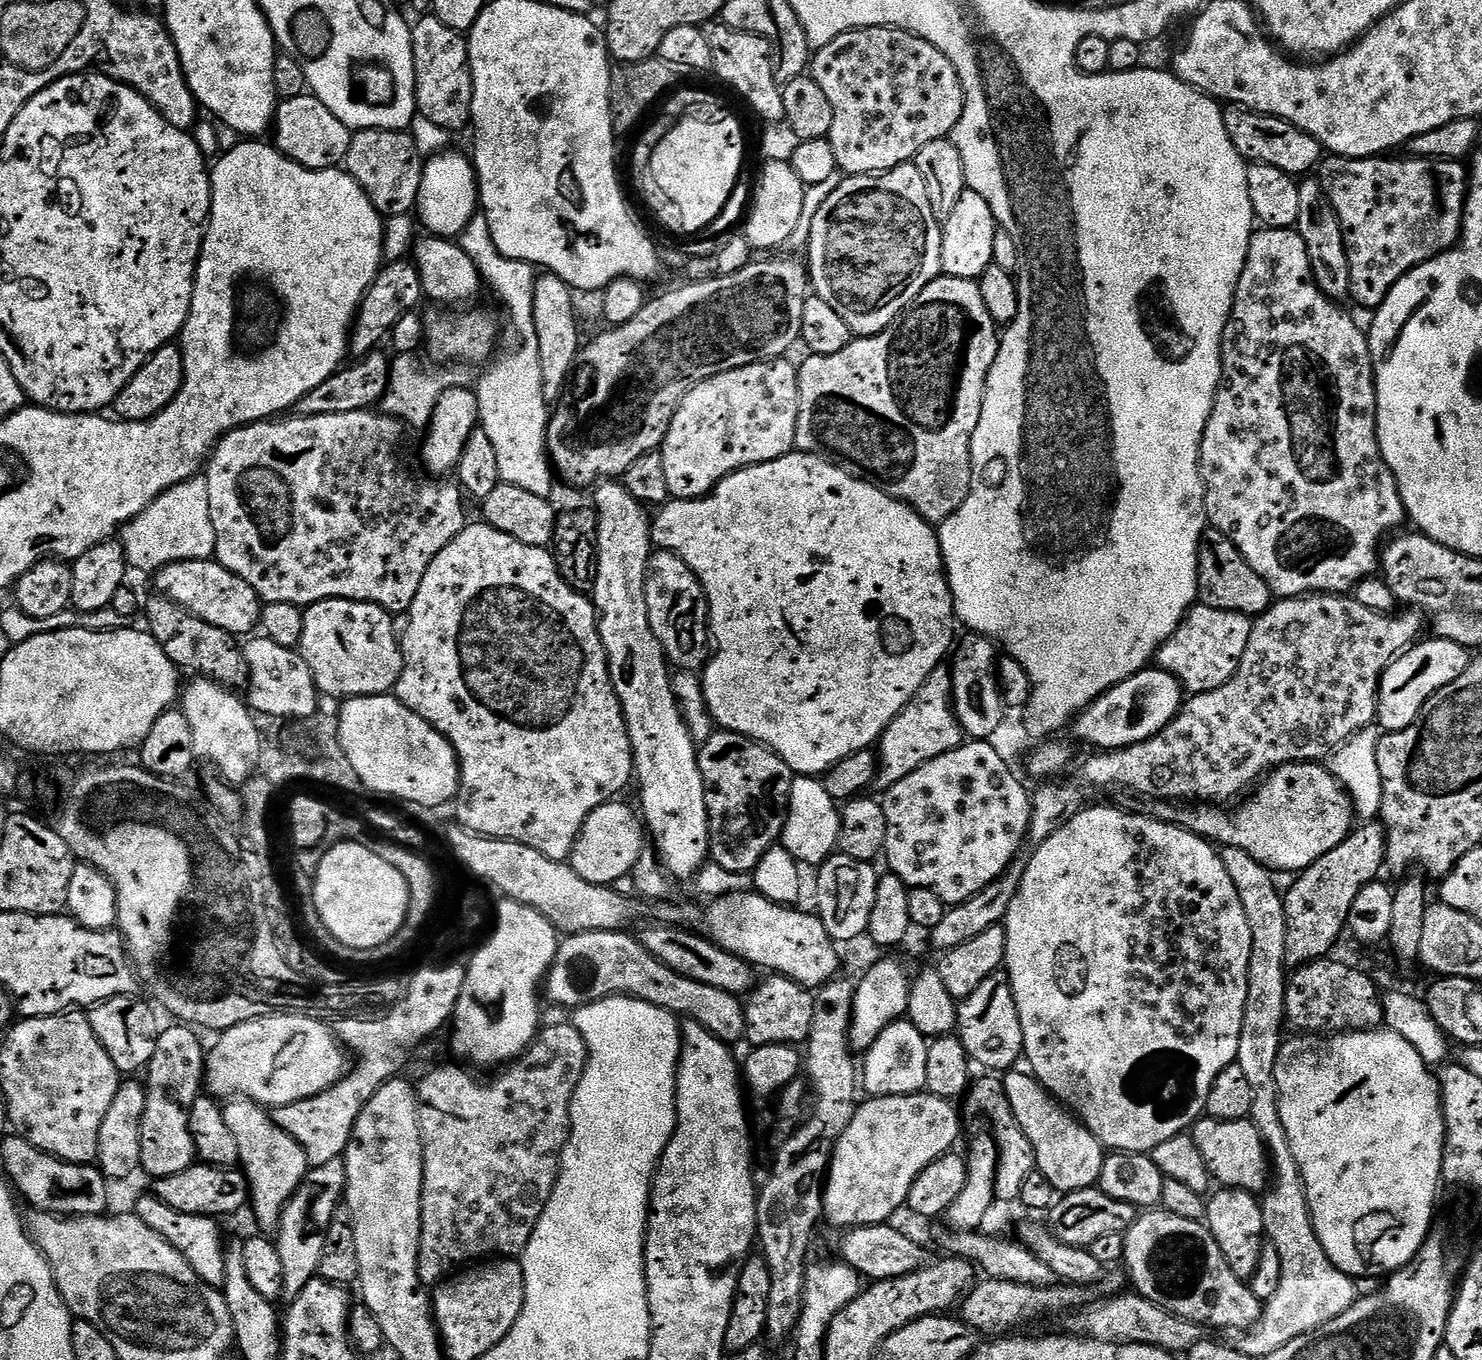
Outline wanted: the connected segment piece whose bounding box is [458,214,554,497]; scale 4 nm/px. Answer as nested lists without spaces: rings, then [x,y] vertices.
[[[483,214],[476,215],[468,223],[464,233],[458,237],[458,243],[470,262],[474,262],[474,266],[480,271],[483,283],[487,287],[489,284],[496,291],[497,298],[508,311],[508,328],[506,324],[502,332],[502,351],[487,369],[489,372],[484,377],[479,377],[474,388],[480,411],[479,427],[494,446],[498,457],[498,474],[503,483],[530,490],[530,494],[551,497],[554,469],[548,458],[550,405],[542,390],[538,330],[534,330],[537,269],[524,260],[506,258],[506,254],[502,254],[498,246],[494,246],[490,226]]]

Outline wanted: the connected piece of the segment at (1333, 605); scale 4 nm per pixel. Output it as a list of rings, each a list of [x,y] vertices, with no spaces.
[[[1313,594],[1277,599],[1271,608],[1265,610],[1261,616],[1255,617],[1248,649],[1246,654],[1242,654],[1242,662],[1234,678],[1230,678],[1230,682],[1218,686],[1218,690],[1189,695],[1180,708],[1180,713],[1154,738],[1146,742],[1138,742],[1129,748],[1104,750],[1099,754],[1092,754],[1096,756],[1090,757],[1080,768],[1081,778],[1089,780],[1096,788],[1125,788],[1126,791],[1137,792],[1140,796],[1149,796],[1149,801],[1152,802],[1199,802],[1201,805],[1228,806],[1239,801],[1249,791],[1247,788],[1250,786],[1252,788],[1261,777],[1271,773],[1275,768],[1281,768],[1283,764],[1327,761],[1336,749],[1341,748],[1347,740],[1357,736],[1362,729],[1369,727],[1377,719],[1376,699],[1380,697],[1380,680],[1384,676],[1384,671],[1390,667],[1397,656],[1403,656],[1421,639],[1420,631],[1423,628],[1425,631],[1426,628],[1423,615],[1415,610],[1402,612],[1385,614],[1366,610],[1366,606],[1362,606],[1356,599],[1344,594]]]

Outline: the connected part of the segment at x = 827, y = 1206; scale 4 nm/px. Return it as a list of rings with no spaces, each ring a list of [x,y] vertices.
[[[927,1091],[918,1092],[915,1096],[873,1096],[865,1101],[857,1107],[854,1118],[850,1118],[850,1126],[846,1126],[846,1134],[842,1134],[838,1142],[824,1186],[824,1220],[839,1230],[891,1221],[891,1216],[907,1205],[910,1186],[914,1186],[918,1174],[922,1174],[930,1162],[949,1155],[960,1136],[957,1105]]]

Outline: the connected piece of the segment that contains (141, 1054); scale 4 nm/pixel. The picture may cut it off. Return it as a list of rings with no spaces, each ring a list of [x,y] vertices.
[[[135,995],[115,996],[101,1004],[92,1005],[86,1012],[90,1030],[98,1034],[98,1042],[102,1042],[106,1054],[110,1054],[110,1062],[114,1062],[122,1074],[136,1074],[139,1068],[140,1071],[147,1069],[150,1058],[154,1058],[156,1039],[162,1031],[162,1024],[156,1021],[157,1009],[147,999],[136,999]]]

